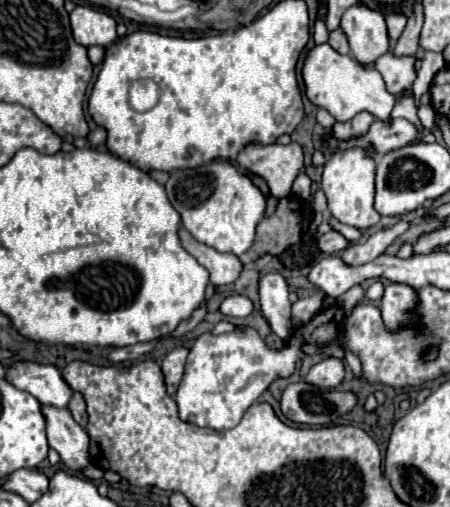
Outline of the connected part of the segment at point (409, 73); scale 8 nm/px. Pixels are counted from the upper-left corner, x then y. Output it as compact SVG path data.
M388 52L388 54L382 54L374 62L374 68L382 74L382 78L386 82L386 88L392 94L398 94L404 88L410 88L414 84L416 76L418 76L418 72L416 72L416 56L412 56L412 58L396 58L396 54Z

